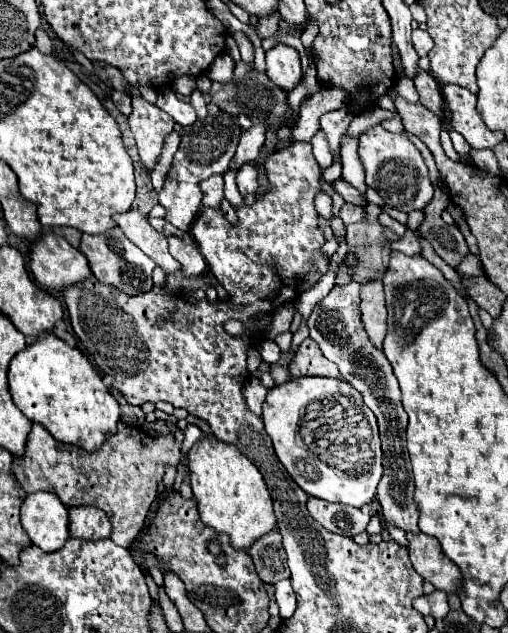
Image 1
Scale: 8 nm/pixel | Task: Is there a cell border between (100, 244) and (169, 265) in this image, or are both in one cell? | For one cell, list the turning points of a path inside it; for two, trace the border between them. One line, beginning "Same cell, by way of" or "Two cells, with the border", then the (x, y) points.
Two cells, with the border (117, 226), (121, 227), (127, 239), (139, 247), (139, 249), (142, 249), (145, 255), (155, 262), (156, 266)

